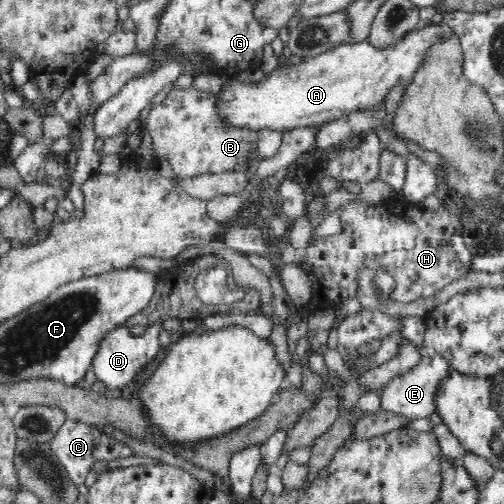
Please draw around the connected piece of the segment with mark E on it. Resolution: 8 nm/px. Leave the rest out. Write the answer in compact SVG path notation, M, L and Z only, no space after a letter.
M423 344L417 346L417 352L419 352L420 358L410 370L394 376L388 386L377 391L381 408L398 415L406 415L412 420L428 418L430 414L436 412L436 394L438 394L442 382L452 374L450 359L446 359L440 351Z

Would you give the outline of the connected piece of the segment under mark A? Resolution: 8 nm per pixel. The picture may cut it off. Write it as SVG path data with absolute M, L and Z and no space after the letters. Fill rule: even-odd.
M428 24L406 31L385 47L378 47L368 38L342 43L315 57L274 69L259 82L239 82L234 78L218 93L218 107L226 123L236 127L252 127L255 131L261 128L277 131L289 131L296 127L316 128L350 116L352 112L374 112L385 104L390 90L396 86L405 89L410 86L430 48L453 33L450 25Z

